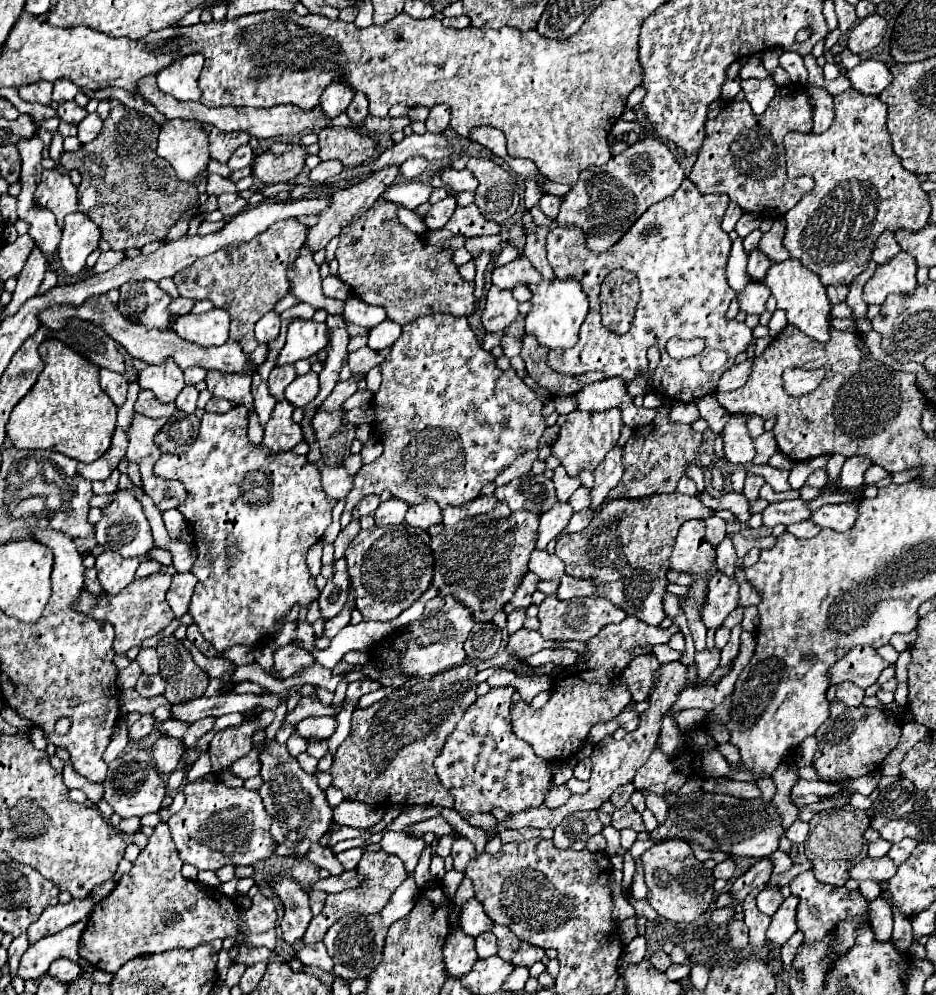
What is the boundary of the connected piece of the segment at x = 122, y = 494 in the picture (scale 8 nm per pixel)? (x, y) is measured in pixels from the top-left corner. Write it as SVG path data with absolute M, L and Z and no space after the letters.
M116 491L116 499L102 509L102 519L94 525L96 531L96 541L110 551L116 551L124 557L144 557L152 547L152 533L150 533L150 525L148 519L142 511L140 501L130 493L130 491Z

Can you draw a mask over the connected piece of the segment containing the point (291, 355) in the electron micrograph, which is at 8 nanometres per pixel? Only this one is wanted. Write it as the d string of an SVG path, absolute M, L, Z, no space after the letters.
M294 319L288 325L286 345L280 349L274 367L292 365L298 359L310 359L318 351L322 351L330 341L328 329L324 323L316 323L314 319Z

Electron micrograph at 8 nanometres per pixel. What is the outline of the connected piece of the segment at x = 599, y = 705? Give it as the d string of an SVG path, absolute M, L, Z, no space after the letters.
M626 617L622 623L602 627L596 637L588 641L588 653L580 655L578 661L570 667L564 667L552 683L552 697L542 709L532 709L528 703L518 701L512 705L512 729L516 737L524 739L532 745L536 755L542 759L560 759L568 761L574 757L582 741L586 739L590 727L600 721L610 721L616 717L628 703L630 693L624 687L610 689L612 679L634 659L630 657L630 649L638 645L656 645L668 643L668 639L678 631L678 625L668 629L658 629L642 623L636 617Z

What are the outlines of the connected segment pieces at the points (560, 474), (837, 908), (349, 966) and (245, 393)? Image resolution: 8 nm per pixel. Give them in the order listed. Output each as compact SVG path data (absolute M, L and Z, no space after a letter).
M562 465L554 471L554 487L556 487L556 493L560 495L560 501L566 501L578 485L580 485L580 479L570 477Z
M812 871L798 875L790 883L790 891L792 891L792 895L796 895L800 899L800 903L796 907L796 925L798 925L798 931L804 933L802 945L806 945L806 947L812 947L814 943L818 943L820 939L830 935L842 921L856 921L856 919L866 917L866 897L860 893L860 889L850 891L846 887L822 885L814 879Z
M408 875L406 881L392 893L390 901L386 903L386 907L380 913L374 915L348 915L340 921L336 921L330 929L328 935L324 935L324 943L328 945L328 955L334 959L334 975L336 977L344 977L344 979L356 979L356 977L368 977L368 971L372 971L372 967L376 967L376 963L380 963L382 959L382 947L384 947L384 935L388 931L388 927L406 917L414 903L418 899L418 887L414 881L414 875Z
M208 371L206 375L208 391L214 397L230 399L234 405L242 405L248 409L248 415L254 411L250 383L252 375L220 375L220 371Z

